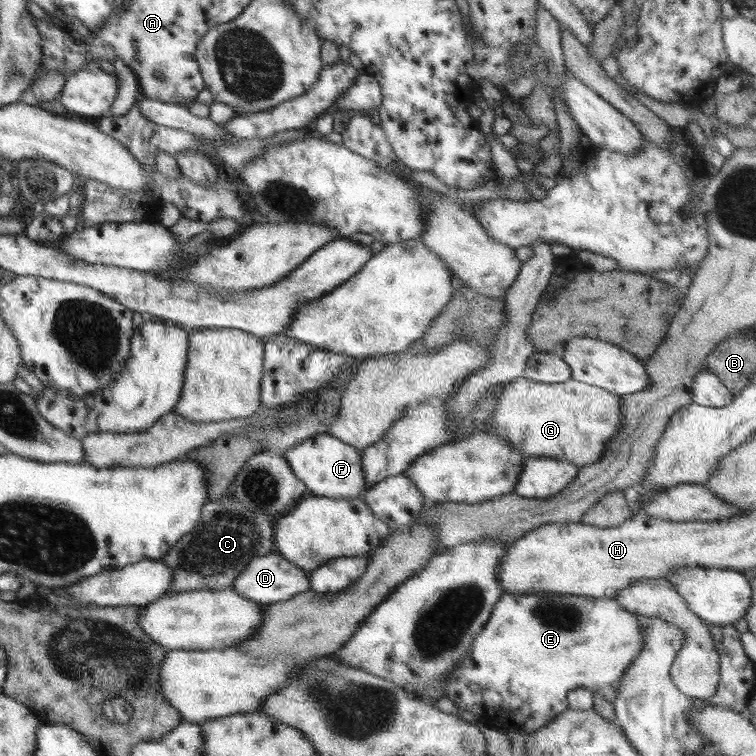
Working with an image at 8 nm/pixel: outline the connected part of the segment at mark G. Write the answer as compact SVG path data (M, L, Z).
M522 376L504 383L504 390L496 402L496 408L486 420L484 431L496 434L506 439L514 449L520 449L524 457L552 457L566 460L577 467L582 467L592 462L598 462L606 452L610 438L623 428L621 395L612 393L604 388L595 387L578 380L570 379L560 383L541 383Z

